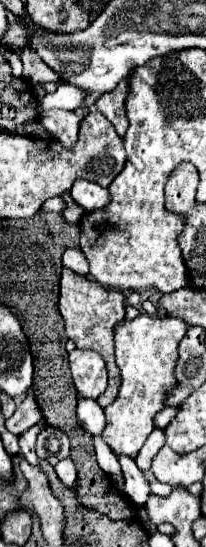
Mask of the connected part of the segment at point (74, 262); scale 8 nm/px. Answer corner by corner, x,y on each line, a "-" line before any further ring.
66,250
62,256
62,262
66,268
74,270
76,274
89,275
89,263
82,250

